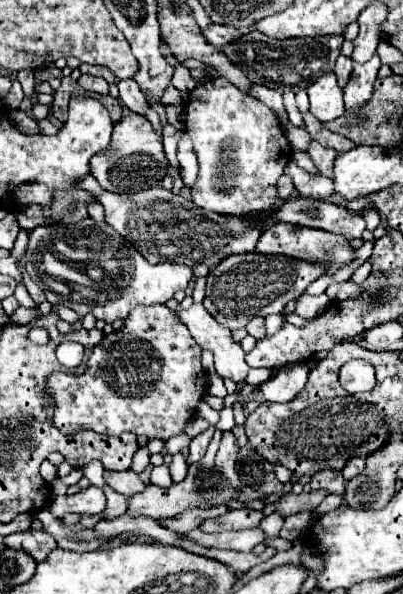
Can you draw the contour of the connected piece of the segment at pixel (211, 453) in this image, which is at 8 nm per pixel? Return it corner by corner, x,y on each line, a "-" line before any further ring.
221,430
215,432
207,454
197,462
189,466
187,478
179,484
173,484
171,488
159,488
159,486
147,486
143,492
133,494
127,498
127,516
131,518
139,518
139,516
147,516
147,518
155,518
155,520
165,520
171,516
177,516
189,508
209,508
209,506
217,506
217,504
227,504
229,500
235,500
239,496
239,492
235,488
231,488
229,480
223,478
217,470
215,470
215,452
219,448
221,442

